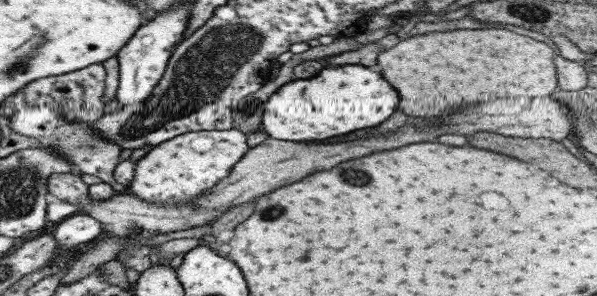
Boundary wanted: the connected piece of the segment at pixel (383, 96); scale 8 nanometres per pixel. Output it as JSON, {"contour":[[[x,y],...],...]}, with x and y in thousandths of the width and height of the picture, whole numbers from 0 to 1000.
{"contour":[[[605,220],[548,226],[531,260],[471,287],[444,345],[436,439],[471,476],[538,476],[635,422],[665,368],[665,307],[635,247]]]}

